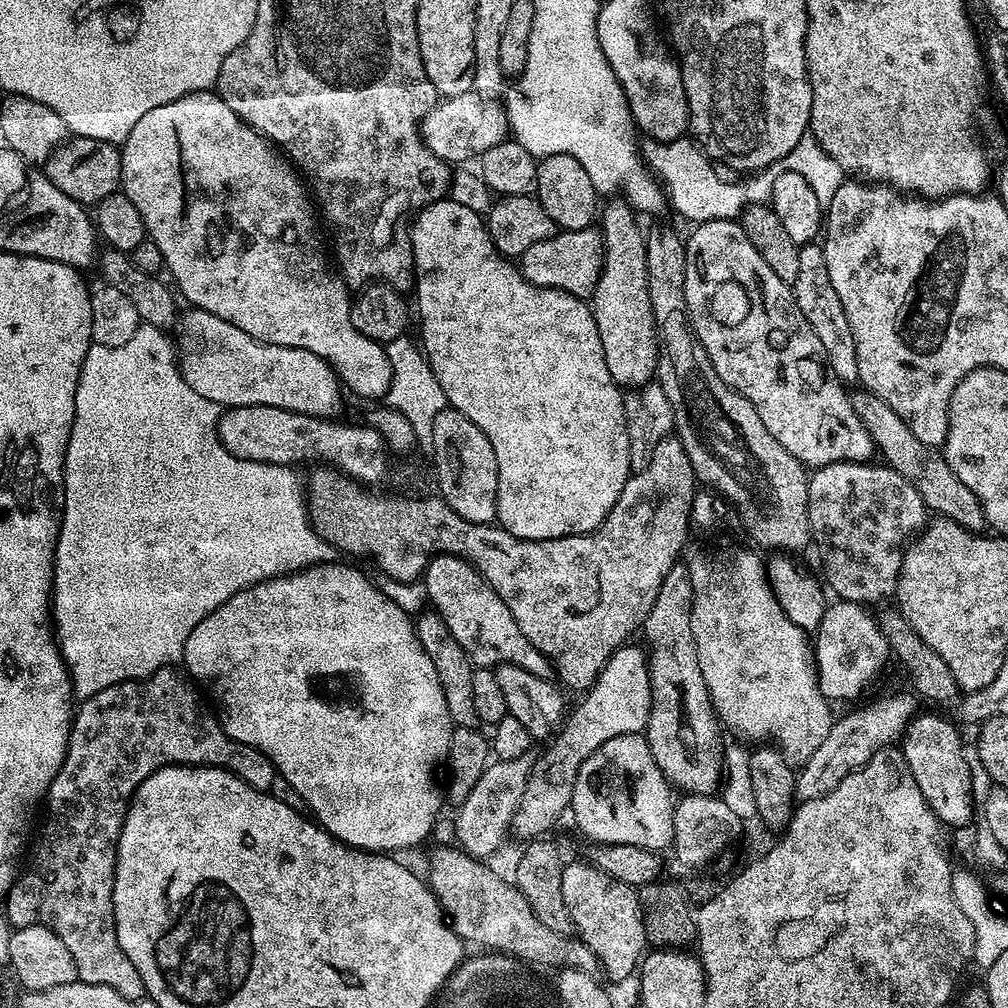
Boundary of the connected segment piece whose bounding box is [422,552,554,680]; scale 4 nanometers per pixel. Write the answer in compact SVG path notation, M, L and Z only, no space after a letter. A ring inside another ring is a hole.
M449 552L432 557L424 571L422 583L428 595L428 604L442 618L442 622L450 626L450 634L458 638L458 646L466 650L473 662L479 661L484 666L513 664L530 674L538 674L538 678L553 679L548 656L538 650L534 642L522 634L522 630L518 630L518 622L514 622L514 614L506 610L506 602L494 594L492 587L463 558L452 556Z

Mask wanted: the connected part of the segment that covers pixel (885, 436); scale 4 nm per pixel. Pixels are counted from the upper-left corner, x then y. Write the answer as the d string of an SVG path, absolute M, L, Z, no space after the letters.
M867 390L859 391L851 393L852 409L854 414L858 414L862 426L866 426L875 451L884 455L881 456L883 463L898 470L898 474L922 494L922 500L931 513L956 521L971 532L983 531L987 520L981 504L974 492L963 485L962 480L950 470L950 466L944 461L943 451L933 450L926 446L926 442L919 440L910 431L910 426L906 426L906 422L902 422L902 418L898 418L898 414L894 414L894 410L886 406L886 402L882 402L882 398Z

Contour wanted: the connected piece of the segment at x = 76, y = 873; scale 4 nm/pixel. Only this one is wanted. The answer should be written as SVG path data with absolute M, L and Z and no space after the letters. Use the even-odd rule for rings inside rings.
M169 666L167 668L160 668L152 676L146 676L143 680L127 680L121 684L106 686L106 690L100 690L98 694L87 697L81 703L84 705L81 708L79 705L75 709L72 732L68 736L68 749L64 755L64 761L54 778L54 782L48 788L46 797L48 821L44 824L44 837L40 840L40 849L37 850L36 857L32 860L32 865L25 872L23 869L17 875L16 881L12 884L12 889L2 900L2 904L4 904L4 909L2 909L3 915L7 917L8 923L13 929L24 928L28 924L46 924L54 930L54 934L58 934L58 938L62 938L62 942L70 949L70 955L74 958L74 966L78 966L76 978L82 981L83 984L110 986L110 990L118 990L118 994L122 994L122 998L130 998L131 1000L145 999L146 993L142 978L138 975L138 970L134 970L134 962L130 962L130 958L126 958L126 954L122 954L122 946L118 946L118 934L114 926L114 898L112 897L112 891L114 890L114 870L116 869L118 838L128 813L128 803L132 801L132 796L138 790L138 786L142 786L142 782L146 782L146 778L150 778L152 772L166 767L167 764L219 766L225 768L227 772L241 776L247 784L254 786L259 792L271 792L271 786L274 785L274 780L278 775L276 767L270 762L270 758L266 758L266 754L262 754L262 750L258 750L254 746L246 746L246 742L238 742L225 734L219 719L215 715L212 717L211 710L200 701L199 694L192 689L194 687L193 681L183 671L180 671L181 673L176 671L180 670Z

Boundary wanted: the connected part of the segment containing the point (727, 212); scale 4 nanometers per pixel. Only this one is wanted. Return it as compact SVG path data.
M688 136L670 141L661 141L645 137L640 144L641 157L645 165L662 183L665 197L669 205L691 223L704 223L714 220L737 219L747 207L765 204L771 201L774 179L780 173L786 172L786 165L782 159L777 161L780 168L772 172L771 168L760 169L746 177L737 179L738 182L724 180L716 172L717 167L708 154Z

